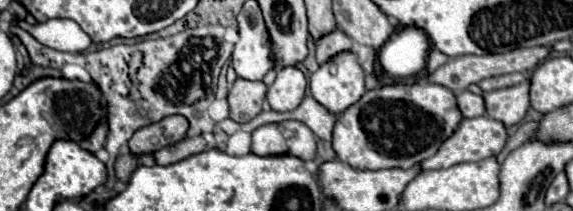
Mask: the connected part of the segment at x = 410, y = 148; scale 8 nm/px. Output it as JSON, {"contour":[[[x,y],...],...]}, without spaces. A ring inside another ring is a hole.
{"contour":[[[415,82],[411,86],[391,84],[391,86],[367,90],[365,96],[361,96],[361,100],[353,104],[353,108],[341,112],[333,128],[333,150],[337,152],[339,160],[359,170],[411,168],[413,164],[431,158],[439,150],[443,140],[447,140],[459,128],[461,120],[463,116],[457,106],[457,98],[449,88],[435,82]]]}

